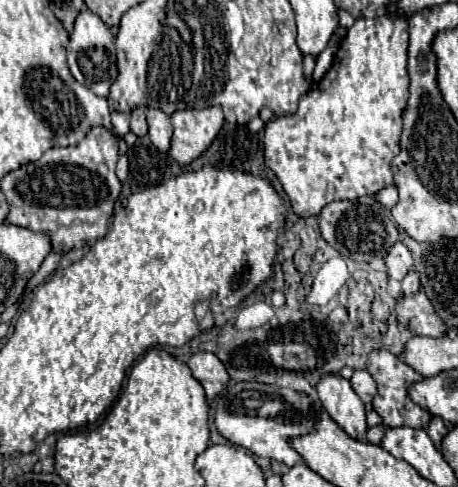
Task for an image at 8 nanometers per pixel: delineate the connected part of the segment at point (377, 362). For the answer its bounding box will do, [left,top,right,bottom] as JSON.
[366,351,430,429]

